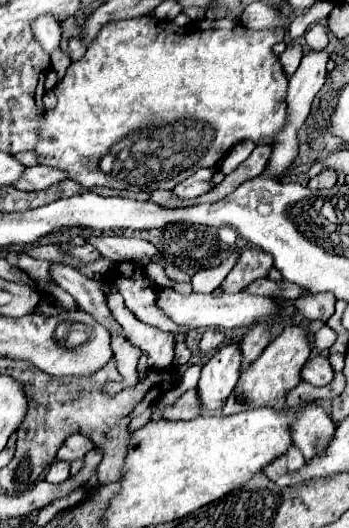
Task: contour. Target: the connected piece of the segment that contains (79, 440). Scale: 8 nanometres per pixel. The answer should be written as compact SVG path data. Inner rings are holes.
M72 434L72 436L68 436L68 440L58 450L58 460L66 460L66 462L82 460L90 452L90 448L94 448L94 444L86 436Z

